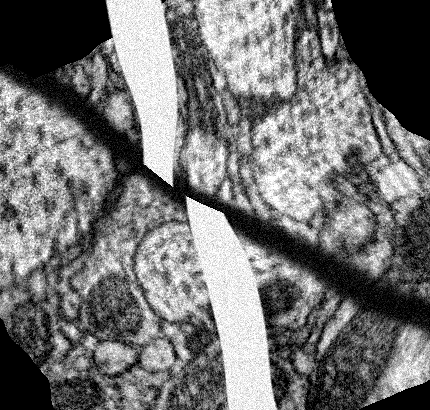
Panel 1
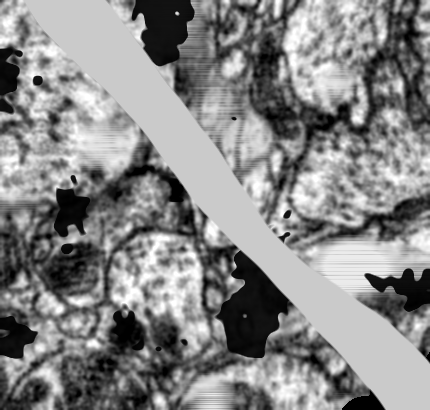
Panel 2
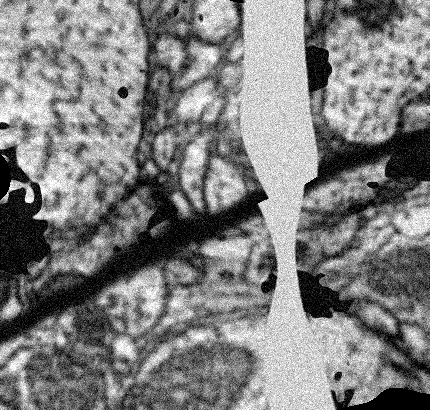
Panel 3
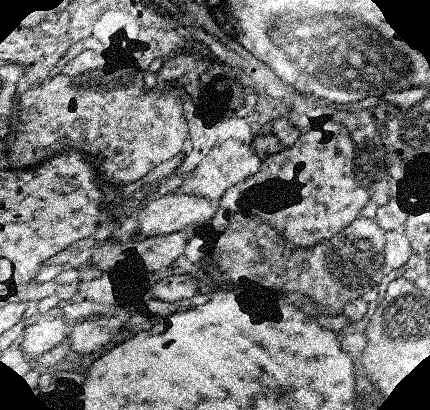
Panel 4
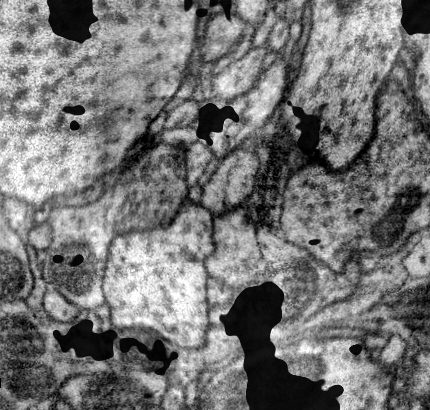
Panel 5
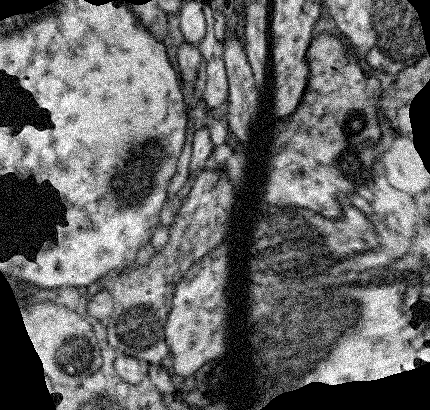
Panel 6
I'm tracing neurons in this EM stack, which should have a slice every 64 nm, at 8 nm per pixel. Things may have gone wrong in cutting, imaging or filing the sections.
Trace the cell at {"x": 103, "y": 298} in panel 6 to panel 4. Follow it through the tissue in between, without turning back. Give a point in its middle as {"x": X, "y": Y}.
{"x": 354, "y": 310}

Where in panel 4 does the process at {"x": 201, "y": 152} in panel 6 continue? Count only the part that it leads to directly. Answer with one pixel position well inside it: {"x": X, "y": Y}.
{"x": 172, "y": 288}

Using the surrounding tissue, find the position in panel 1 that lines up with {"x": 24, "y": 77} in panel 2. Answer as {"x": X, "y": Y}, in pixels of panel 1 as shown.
{"x": 4, "y": 129}

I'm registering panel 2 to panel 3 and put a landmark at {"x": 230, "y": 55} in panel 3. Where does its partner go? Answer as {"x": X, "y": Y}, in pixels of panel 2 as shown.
{"x": 259, "y": 31}

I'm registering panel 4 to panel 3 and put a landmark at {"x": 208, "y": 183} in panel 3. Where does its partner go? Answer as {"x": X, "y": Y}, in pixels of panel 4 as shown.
{"x": 166, "y": 234}

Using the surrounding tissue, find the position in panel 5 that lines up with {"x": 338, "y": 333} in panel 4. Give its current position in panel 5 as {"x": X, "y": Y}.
{"x": 35, "y": 207}

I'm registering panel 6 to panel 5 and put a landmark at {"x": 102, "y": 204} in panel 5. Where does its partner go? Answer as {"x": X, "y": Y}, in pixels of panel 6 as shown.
{"x": 156, "y": 262}

